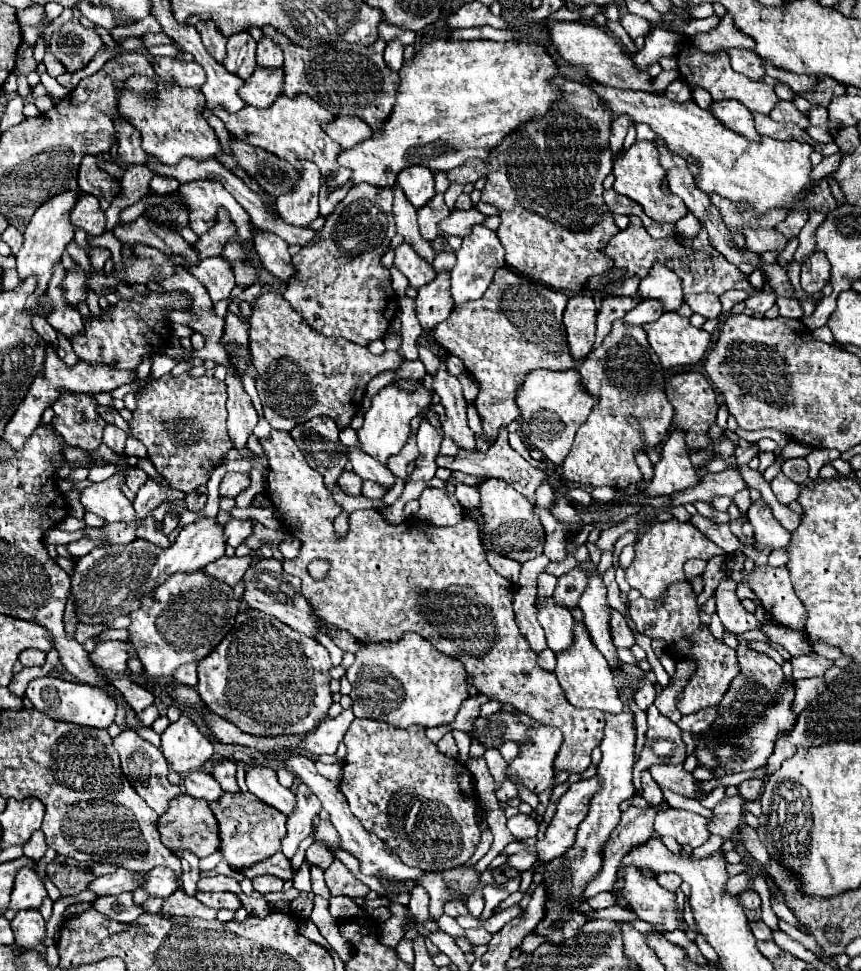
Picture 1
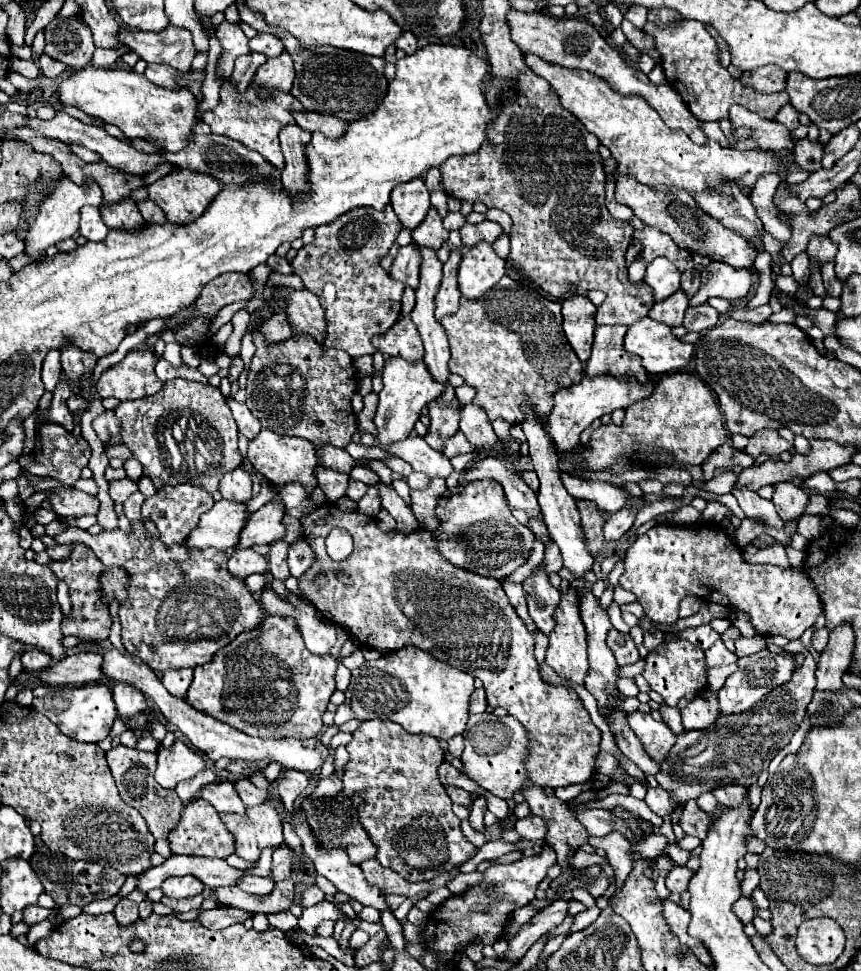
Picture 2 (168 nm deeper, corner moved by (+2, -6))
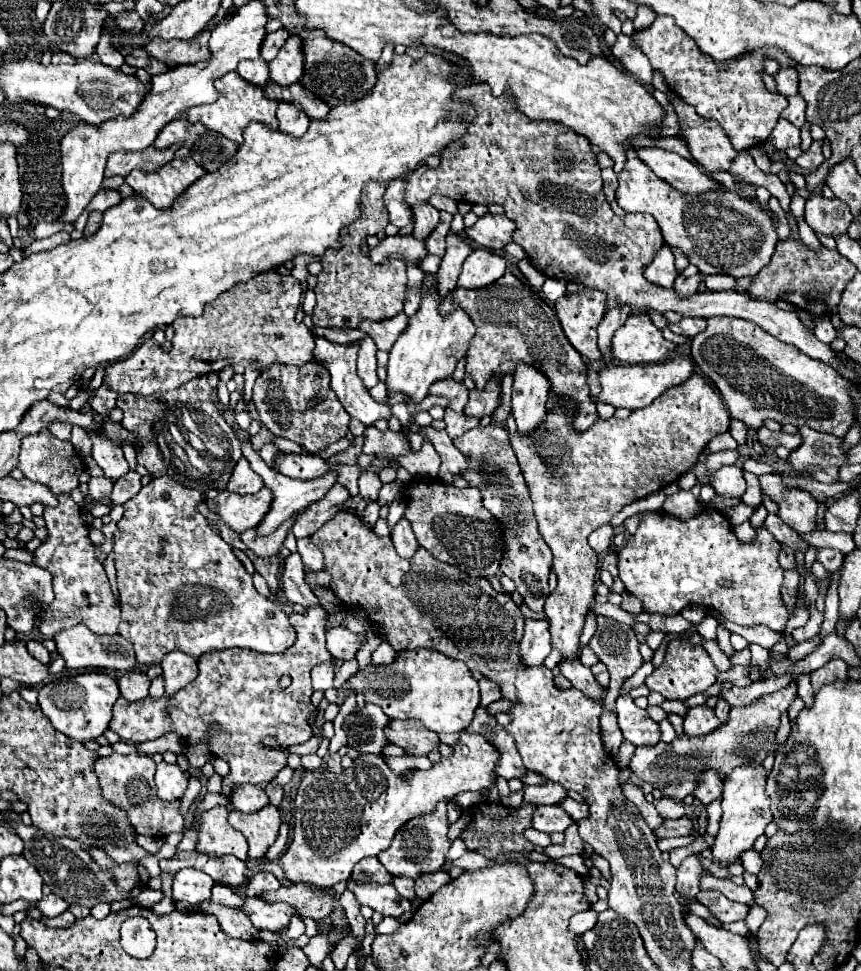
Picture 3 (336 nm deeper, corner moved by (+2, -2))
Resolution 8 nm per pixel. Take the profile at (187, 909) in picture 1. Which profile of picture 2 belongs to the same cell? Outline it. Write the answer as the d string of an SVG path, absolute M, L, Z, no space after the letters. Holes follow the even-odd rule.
M226 907L226 909L210 909L210 911L202 911L198 915L198 921L208 927L208 929L224 929L224 927L230 927L234 923L242 923L246 921L248 917L252 917L252 913L248 911L242 911L242 909L236 909L236 907Z

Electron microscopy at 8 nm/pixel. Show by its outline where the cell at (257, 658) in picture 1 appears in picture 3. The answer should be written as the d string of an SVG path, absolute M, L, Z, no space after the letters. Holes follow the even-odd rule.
M312 607L306 615L290 615L290 625L296 629L298 639L284 653L270 655L238 647L204 653L198 659L198 677L176 695L164 695L160 699L146 697L136 703L128 703L120 697L114 705L110 729L118 733L122 741L134 745L158 739L172 731L180 735L186 747L190 747L202 741L214 723L218 725L218 733L214 735L214 741L210 735L208 749L214 757L220 757L230 765L230 773L222 779L220 795L230 797L234 787L242 783L266 787L278 771L286 767L288 754L285 750L296 743L308 741L314 735L306 721L308 717L316 717L316 707L310 701L310 669L318 663L332 661L332 655L326 649L324 621L324 607ZM282 675L292 677L292 685L288 689L278 685ZM266 735L274 735L278 739L279 750L264 749L260 745L260 739Z

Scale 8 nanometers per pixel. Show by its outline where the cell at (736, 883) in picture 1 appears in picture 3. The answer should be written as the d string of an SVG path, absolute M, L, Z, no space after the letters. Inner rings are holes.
M754 849L744 851L744 853L740 855L740 861L742 861L742 867L744 867L746 871L750 871L752 875L758 875L758 871L760 871L760 867L762 867L762 857L760 857L758 851L754 851Z

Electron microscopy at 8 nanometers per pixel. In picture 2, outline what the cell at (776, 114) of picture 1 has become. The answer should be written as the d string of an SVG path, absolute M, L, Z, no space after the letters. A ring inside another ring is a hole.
M790 103L784 105L784 107L776 113L776 119L774 119L774 121L782 123L788 131L794 131L794 129L800 125L800 121L798 121L798 111L796 111L794 107L790 107Z

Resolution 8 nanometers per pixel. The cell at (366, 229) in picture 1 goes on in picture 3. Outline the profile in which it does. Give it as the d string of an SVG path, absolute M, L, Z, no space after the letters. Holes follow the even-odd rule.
M366 183L360 199L360 217L344 227L340 235L340 249L326 251L320 257L322 273L314 287L316 307L312 311L312 323L330 329L356 329L360 321L390 319L402 311L406 295L406 265L402 261L372 263L368 255L360 251L360 243L370 235L378 235L388 225L388 215L384 211L384 191L388 183Z

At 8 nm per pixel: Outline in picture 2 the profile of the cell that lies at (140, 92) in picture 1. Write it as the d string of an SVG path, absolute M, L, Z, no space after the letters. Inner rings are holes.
M84 67L74 71L68 79L60 81L58 97L62 103L82 109L86 115L100 117L106 123L116 125L126 139L144 139L164 151L180 151L188 145L196 119L196 97L188 89L168 91L150 83L144 75L126 69L98 69Z

